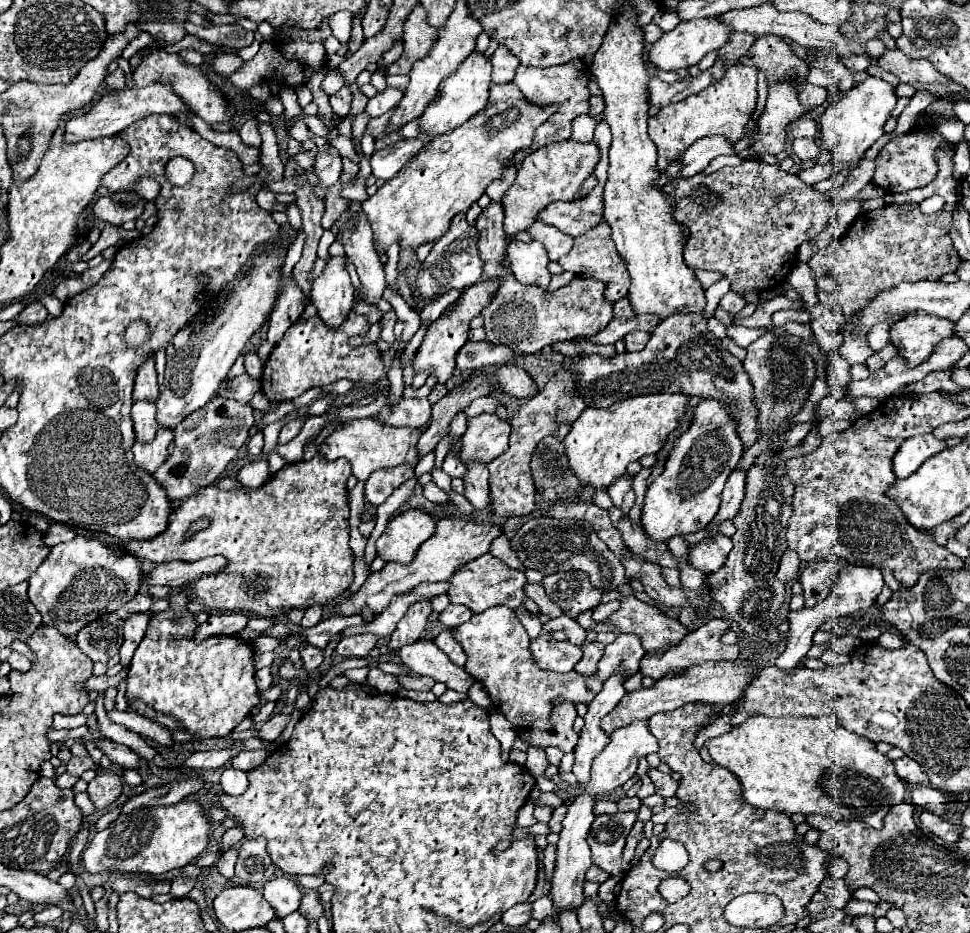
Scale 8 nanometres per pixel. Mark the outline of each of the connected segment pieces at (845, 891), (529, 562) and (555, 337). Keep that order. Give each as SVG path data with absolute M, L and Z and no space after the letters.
M826 877L820 885L820 891L826 895L826 899L830 901L830 907L834 907L834 909L842 909L846 905L846 901L850 899L850 887L846 885L844 879Z
M536 517L524 523L514 533L514 537L510 539L510 547L516 551L518 559L528 569L536 569L544 575L578 569L578 571L586 571L590 575L592 585L604 593L622 585L626 581L622 561L616 559L616 555L608 549L608 545L598 537L598 533L588 523L582 523L582 527L574 527L572 523L574 521L568 519Z
M514 275L506 277L492 303L482 311L488 341L508 345L518 353L536 353L546 345L570 341L578 335L594 335L612 319L612 305L604 299L604 283L576 277L570 285L552 293L536 285L520 285Z

